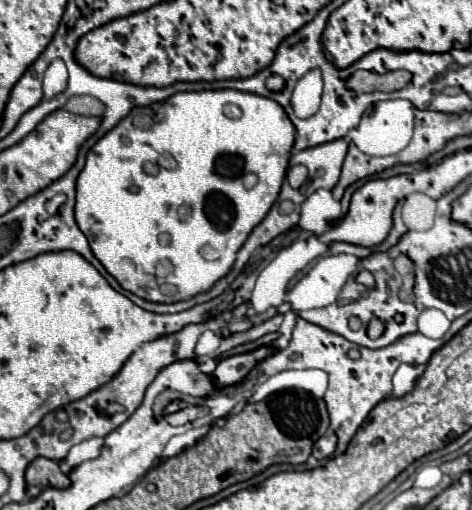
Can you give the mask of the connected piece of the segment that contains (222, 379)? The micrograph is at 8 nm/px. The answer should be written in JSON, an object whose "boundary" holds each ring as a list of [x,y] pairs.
{"boundary":[[[261,346],[253,352],[247,352],[247,354],[235,354],[235,356],[229,356],[225,360],[221,360],[213,372],[213,380],[217,386],[231,386],[231,384],[237,384],[241,382],[249,370],[253,366],[257,366],[261,360],[265,360],[267,356],[275,354],[273,346]]]}

